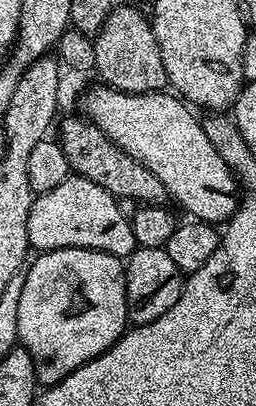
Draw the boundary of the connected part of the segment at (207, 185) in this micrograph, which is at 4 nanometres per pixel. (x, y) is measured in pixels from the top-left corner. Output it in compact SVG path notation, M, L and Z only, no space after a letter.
M107 86L92 88L84 96L83 115L99 126L130 158L142 162L166 186L169 197L177 200L189 217L219 225L231 220L238 207L238 181L222 162L218 150L206 138L197 113L179 96L168 90L124 93Z

